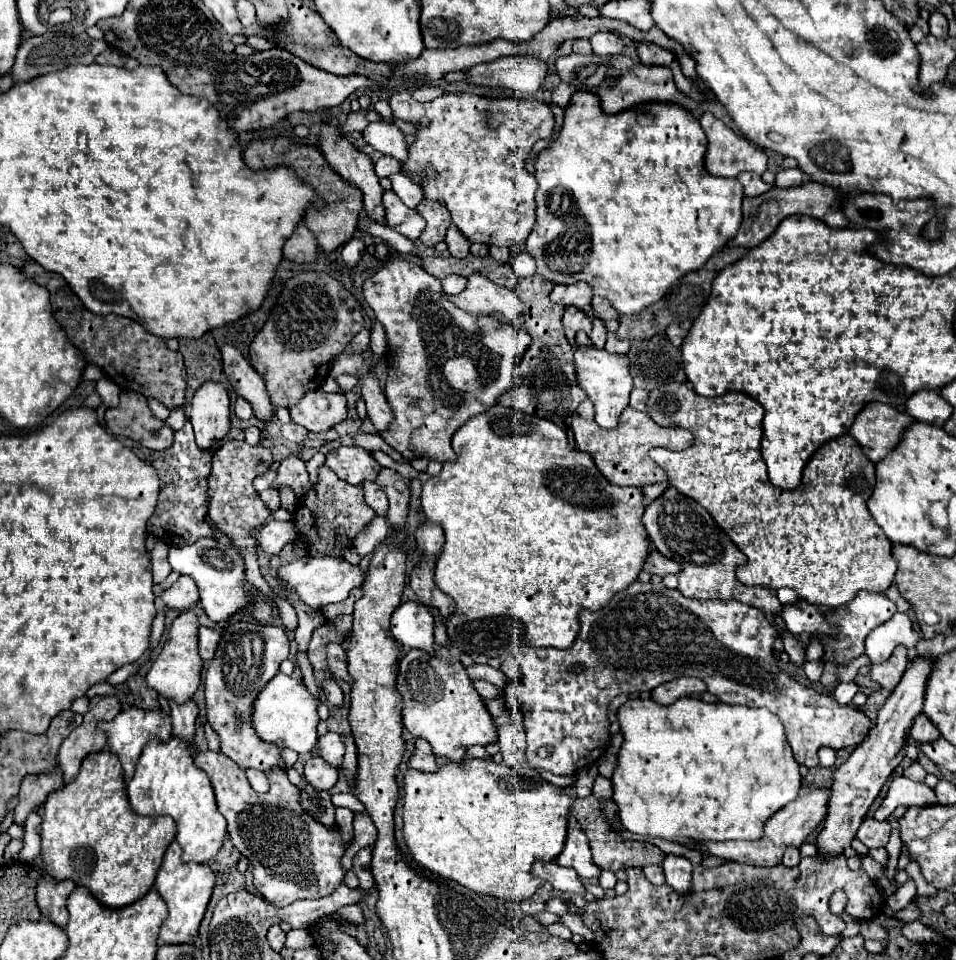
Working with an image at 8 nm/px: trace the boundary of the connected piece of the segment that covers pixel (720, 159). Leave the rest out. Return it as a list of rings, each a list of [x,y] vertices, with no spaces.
[[[705,112],[699,122],[709,142],[705,152],[705,170],[711,176],[737,176],[745,170],[763,174],[767,170],[767,154],[753,142],[739,138],[711,112]]]

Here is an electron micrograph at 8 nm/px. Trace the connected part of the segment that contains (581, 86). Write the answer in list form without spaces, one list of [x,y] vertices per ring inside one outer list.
[[[569,54],[569,56],[559,56],[555,60],[555,70],[557,70],[557,76],[569,86],[573,86],[575,90],[589,90],[597,94],[601,100],[601,110],[605,114],[617,114],[641,102],[673,102],[673,104],[685,106],[689,112],[693,112],[695,118],[703,114],[697,102],[693,102],[691,98],[685,98],[685,94],[677,90],[671,70],[663,66],[645,66],[641,62],[633,62],[629,56]]]

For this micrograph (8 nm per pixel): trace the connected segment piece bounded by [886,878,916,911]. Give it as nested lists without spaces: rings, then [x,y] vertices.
[[[908,878],[903,887],[899,887],[894,894],[886,899],[886,903],[893,911],[899,911],[911,903],[915,897],[915,883],[911,878]]]

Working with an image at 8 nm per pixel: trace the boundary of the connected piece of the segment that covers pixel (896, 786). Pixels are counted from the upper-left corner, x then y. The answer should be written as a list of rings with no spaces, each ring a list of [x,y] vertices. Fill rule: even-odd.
[[[905,776],[893,778],[889,792],[877,812],[873,814],[877,820],[887,820],[897,806],[931,806],[935,804],[935,792],[925,782],[913,782]]]

